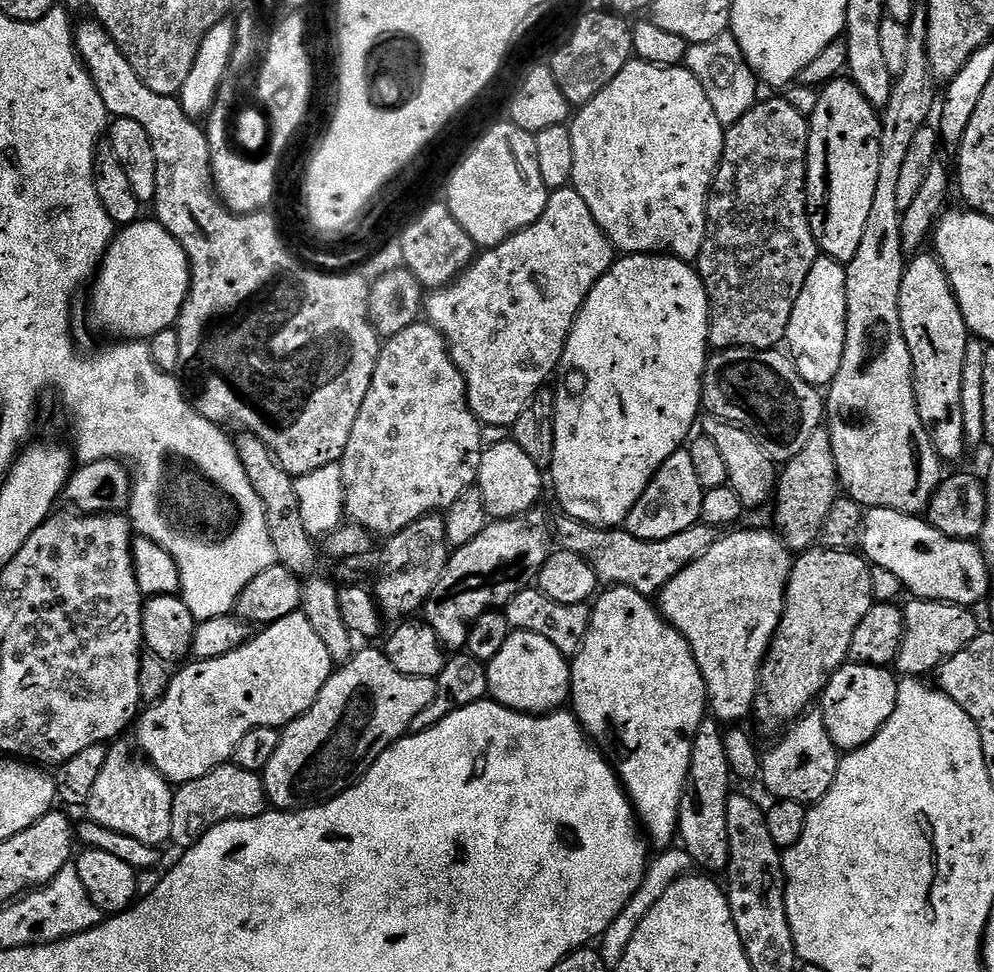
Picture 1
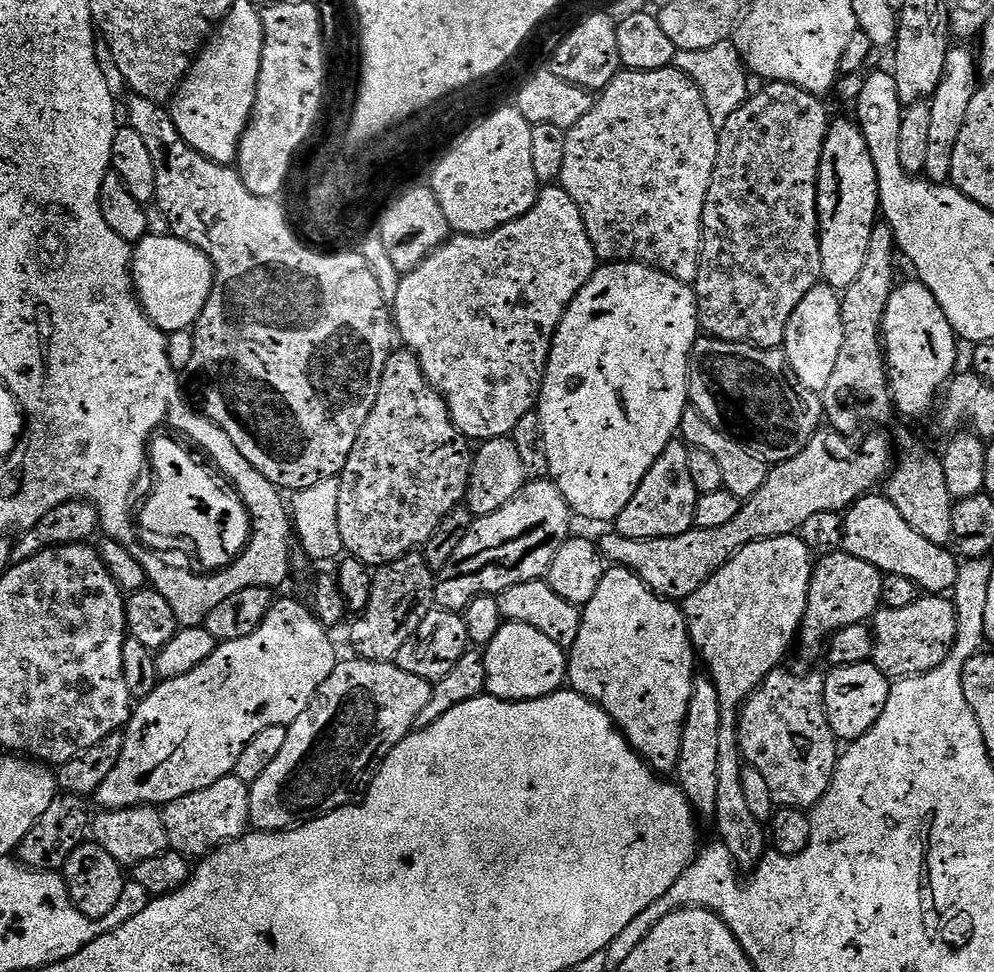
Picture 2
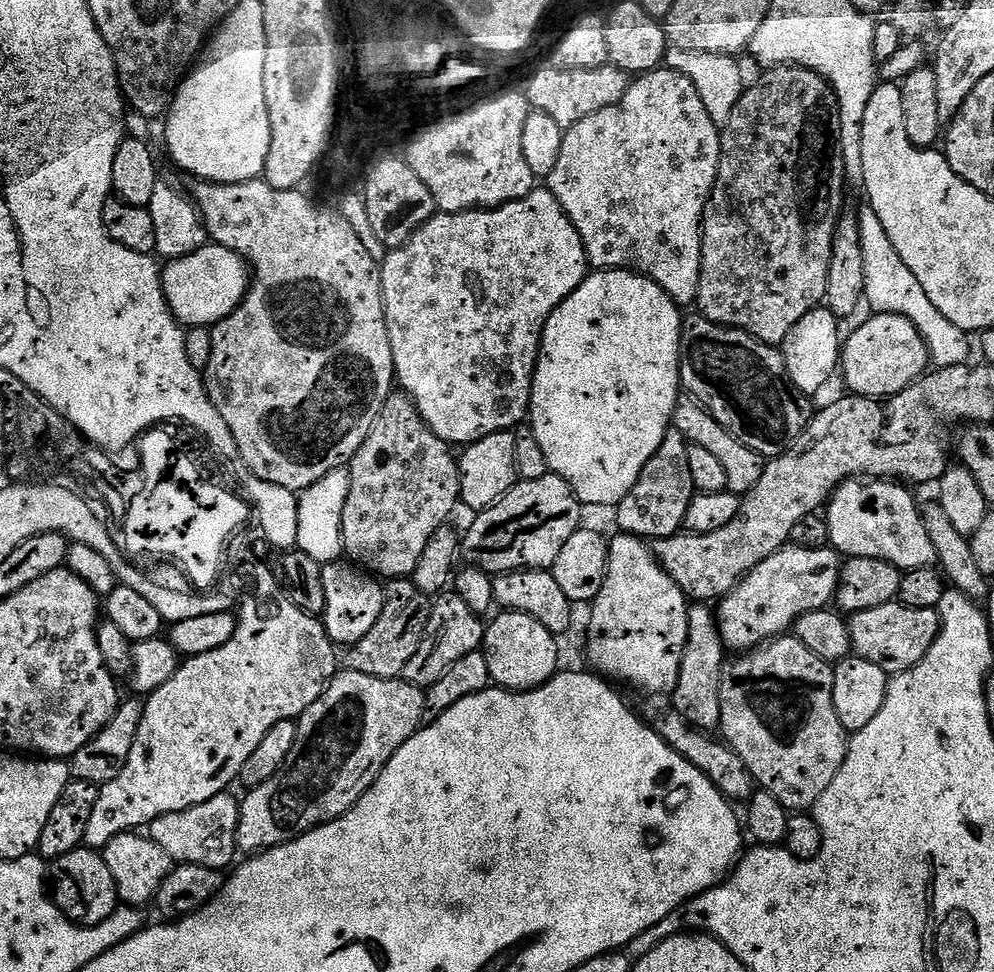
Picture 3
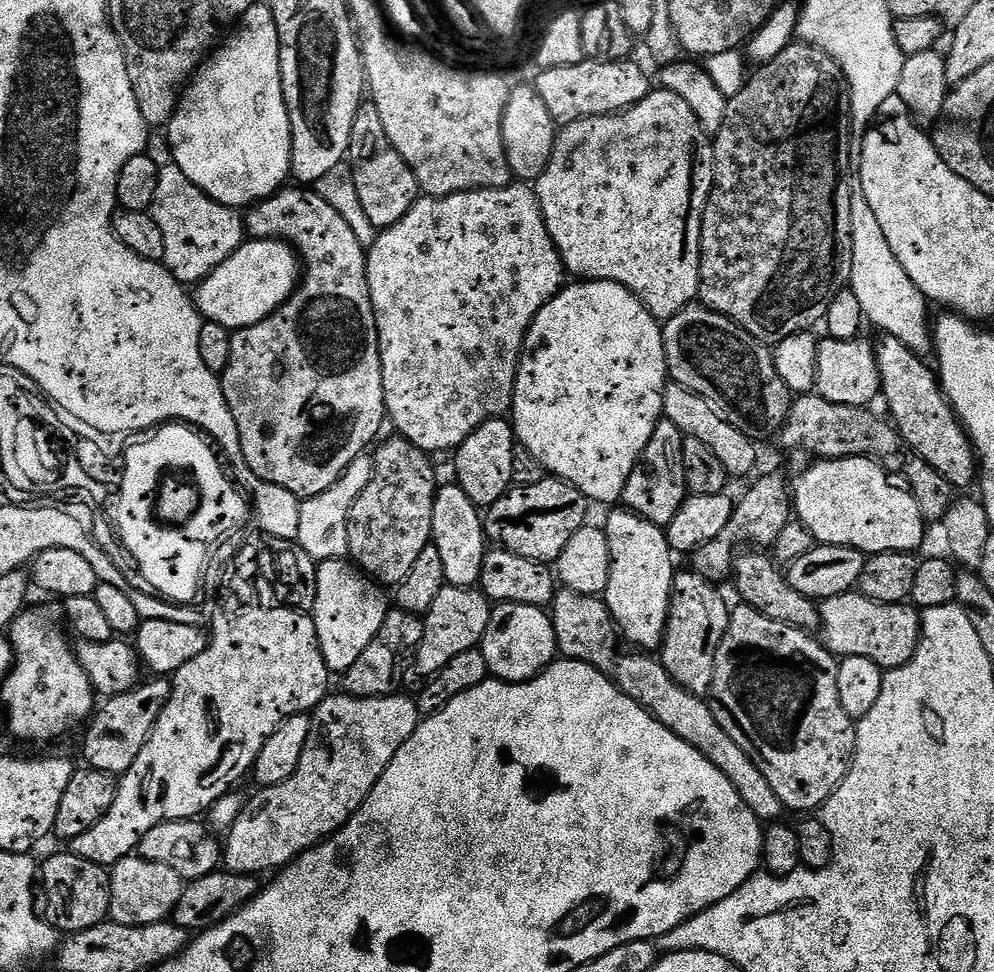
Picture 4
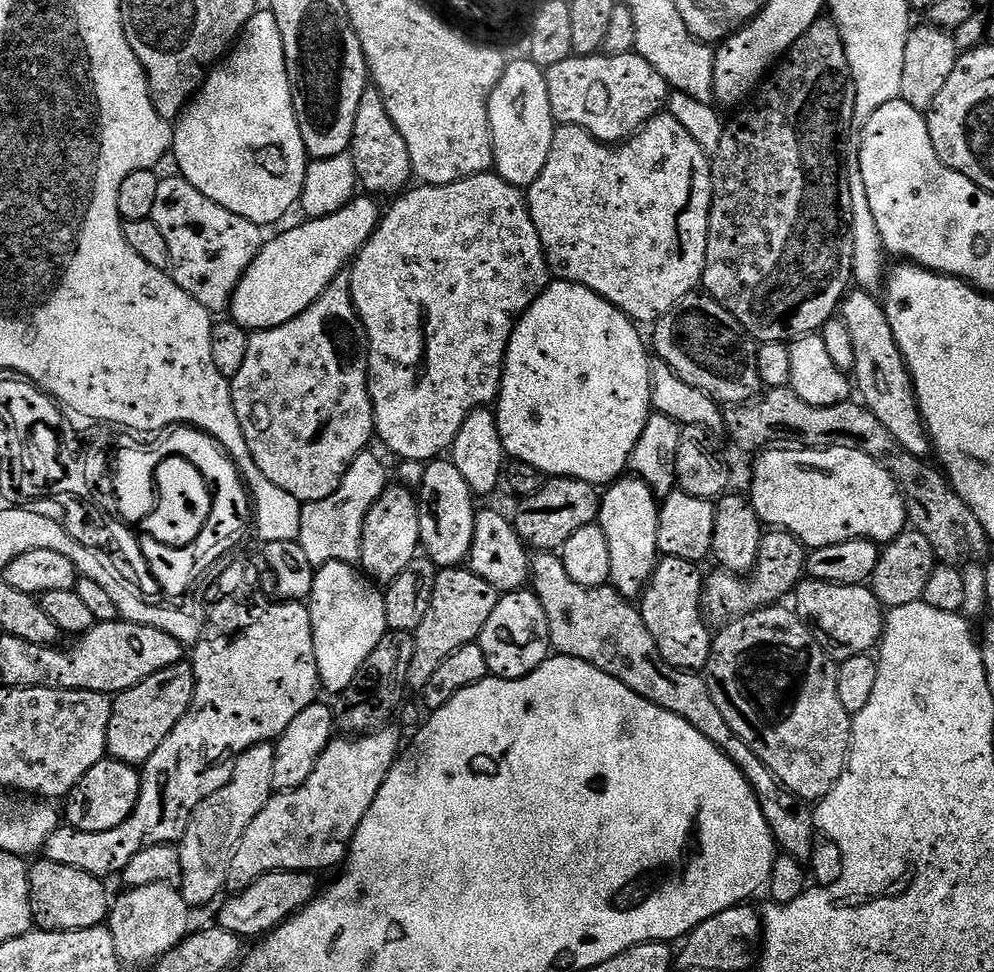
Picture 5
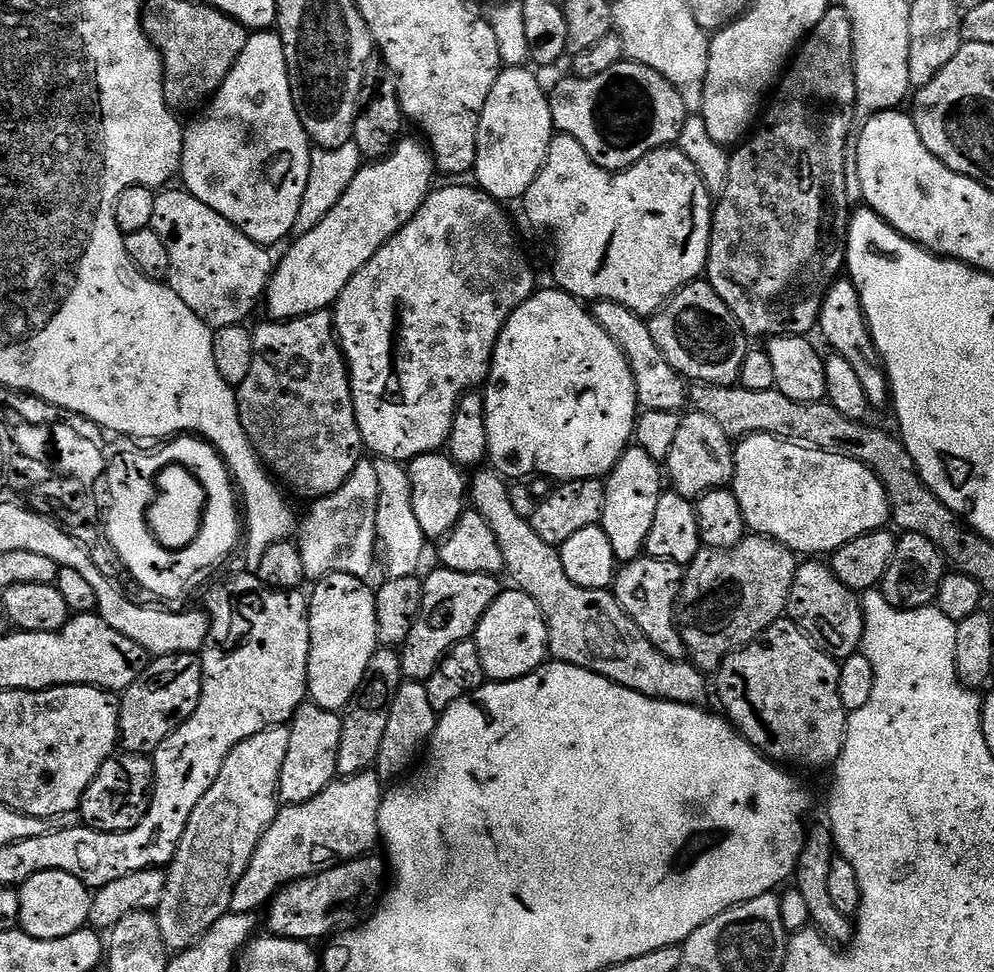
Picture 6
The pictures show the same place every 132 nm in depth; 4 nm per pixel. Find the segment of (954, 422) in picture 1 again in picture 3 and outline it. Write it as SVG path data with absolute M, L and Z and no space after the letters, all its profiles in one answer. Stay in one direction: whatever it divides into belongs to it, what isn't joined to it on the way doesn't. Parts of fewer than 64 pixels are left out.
M881 312L869 315L869 317L865 324L858 325L849 336L847 333L843 341L839 371L842 376L844 372L844 384L848 387L845 389L857 396L873 398L896 396L902 390L911 388L921 376L929 371L928 347L922 334L918 334L916 327L906 318L898 314L882 314Z

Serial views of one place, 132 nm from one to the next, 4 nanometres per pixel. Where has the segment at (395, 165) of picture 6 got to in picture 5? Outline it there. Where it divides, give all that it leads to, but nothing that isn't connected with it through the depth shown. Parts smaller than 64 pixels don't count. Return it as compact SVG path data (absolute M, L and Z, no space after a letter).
M372 198L360 199L352 199L342 210L321 220L305 219L304 224L298 225L297 228L288 228L281 236L274 237L272 241L269 239L233 290L230 303L231 319L252 332L261 332L298 318L302 310L309 308L329 288L333 280L349 267L350 261L368 243L376 225L380 223L382 208L375 204L377 201Z

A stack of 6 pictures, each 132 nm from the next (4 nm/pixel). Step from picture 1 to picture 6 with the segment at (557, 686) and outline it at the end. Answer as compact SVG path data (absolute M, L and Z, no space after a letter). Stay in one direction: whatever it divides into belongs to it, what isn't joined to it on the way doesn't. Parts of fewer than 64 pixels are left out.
M501 591L476 627L478 658L482 658L485 677L492 682L522 678L541 667L549 655L548 627L538 602L525 592L511 591Z

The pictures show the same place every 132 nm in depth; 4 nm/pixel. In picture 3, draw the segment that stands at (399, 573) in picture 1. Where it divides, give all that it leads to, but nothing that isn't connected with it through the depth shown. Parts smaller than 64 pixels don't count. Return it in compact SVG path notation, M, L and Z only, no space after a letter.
M410 578L388 580L384 589L384 605L378 614L378 622L370 629L370 634L357 644L351 645L348 652L343 653L342 664L349 672L370 674L374 678L394 680L403 677L406 662L418 654L418 646L422 642L422 634L426 630L426 622L430 622L430 610L433 597L427 596Z

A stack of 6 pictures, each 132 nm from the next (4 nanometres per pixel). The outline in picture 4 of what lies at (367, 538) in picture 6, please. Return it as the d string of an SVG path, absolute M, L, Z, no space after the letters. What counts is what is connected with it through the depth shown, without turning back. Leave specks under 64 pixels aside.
M365 454L354 458L354 462L350 462L350 466L346 466L342 478L338 478L338 482L334 482L334 486L330 486L330 490L317 496L307 497L301 503L296 540L302 546L302 550L306 550L306 554L310 554L310 558L319 562L343 560L348 556L350 510L354 506L354 502L358 502L358 494L362 494L362 490L366 490L366 485L373 474L374 462L371 455Z

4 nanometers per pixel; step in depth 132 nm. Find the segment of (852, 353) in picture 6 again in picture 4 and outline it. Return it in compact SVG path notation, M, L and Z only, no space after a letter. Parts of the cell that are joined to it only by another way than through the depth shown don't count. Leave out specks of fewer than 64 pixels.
M881 335L880 341L875 341L876 365L880 375L880 391L882 400L888 403L887 415L891 423L900 434L901 441L912 451L913 457L926 461L946 482L950 482L953 489L968 488L977 483L978 480L978 457L975 448L972 447L972 439L964 430L963 424L960 423L952 405L948 403L948 397L944 394L944 389L940 387L940 381L937 373L932 372L923 364L921 357L909 350L898 338L893 336Z

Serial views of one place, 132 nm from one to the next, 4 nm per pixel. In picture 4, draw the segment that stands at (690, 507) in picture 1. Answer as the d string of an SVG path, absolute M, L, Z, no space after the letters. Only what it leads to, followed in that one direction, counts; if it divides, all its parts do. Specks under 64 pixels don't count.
M662 418L656 424L654 434L650 434L650 442L646 442L646 450L642 450L622 497L623 507L629 512L646 518L646 522L654 522L662 529L674 522L674 514L678 514L682 502L690 494L686 486L686 465L682 463L684 437L674 422Z

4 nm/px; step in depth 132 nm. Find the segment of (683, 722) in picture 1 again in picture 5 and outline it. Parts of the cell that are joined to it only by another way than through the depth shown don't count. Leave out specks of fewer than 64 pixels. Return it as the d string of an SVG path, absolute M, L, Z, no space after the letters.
M628 474L607 485L600 501L598 523L610 546L610 584L626 600L635 601L648 587L660 556L658 546L658 497L646 482Z

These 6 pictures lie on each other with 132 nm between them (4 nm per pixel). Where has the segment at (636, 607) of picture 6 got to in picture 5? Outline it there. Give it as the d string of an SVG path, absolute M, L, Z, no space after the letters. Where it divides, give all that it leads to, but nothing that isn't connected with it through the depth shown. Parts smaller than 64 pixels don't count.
M666 556L657 559L656 569L650 578L648 587L644 589L638 600L640 613L646 622L646 630L650 630L650 638L654 638L654 646L658 646L658 654L662 654L662 658L666 658L666 662L670 662L670 666L681 668L683 672L700 672L701 670L707 669L708 659L710 658L710 650L712 649L712 637L714 632L713 629L708 629L710 624L704 615L704 581L706 576L705 573L700 573L700 570L702 570L700 564L695 564L694 562L686 562L686 558L670 558L669 556Z

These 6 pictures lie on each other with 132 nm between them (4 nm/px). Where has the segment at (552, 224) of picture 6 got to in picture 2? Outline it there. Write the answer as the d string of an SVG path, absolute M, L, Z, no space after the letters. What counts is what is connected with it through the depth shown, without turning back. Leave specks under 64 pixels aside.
M674 66L645 72L622 70L614 78L614 82L610 82L610 86L606 86L604 91L595 97L590 114L586 114L586 118L582 118L582 122L567 129L567 133L566 158L562 161L562 174L558 184L559 187L566 190L566 194L570 194L570 198L574 198L574 202L582 214L586 234L594 246L597 257L604 262L647 264L649 268L657 268L660 272L678 278L683 284L692 284L700 269L700 241L704 231L702 210L718 158L718 130L714 126L714 122L710 122L710 110L706 110L706 102L696 83L685 72L679 72Z

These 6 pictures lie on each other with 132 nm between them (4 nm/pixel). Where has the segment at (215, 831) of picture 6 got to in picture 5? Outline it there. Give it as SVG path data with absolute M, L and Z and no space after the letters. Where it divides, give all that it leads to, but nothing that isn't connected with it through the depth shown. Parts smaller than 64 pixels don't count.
M272 742L250 746L250 750L236 759L230 782L226 782L222 790L214 790L214 794L202 801L188 819L184 837L178 841L178 887L189 906L208 904L220 891L225 891L230 862L234 858L234 850L238 850L238 842L242 842L242 834L246 834L246 826L262 814L262 806L266 806L274 794L275 749L276 745Z

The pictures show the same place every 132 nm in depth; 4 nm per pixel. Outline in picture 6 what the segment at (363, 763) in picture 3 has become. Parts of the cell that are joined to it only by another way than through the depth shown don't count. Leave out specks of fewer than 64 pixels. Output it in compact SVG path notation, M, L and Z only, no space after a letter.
M369 770L359 772L357 776L346 776L333 780L330 786L326 786L326 790L322 790L322 794L310 798L310 802L281 807L274 822L266 830L266 834L262 834L246 866L246 874L242 874L234 890L234 898L230 898L230 910L234 914L246 914L247 916L259 913L259 908L261 907L261 911L265 906L271 904L276 893L287 884L293 884L296 880L304 880L308 876L316 876L348 860L356 860L362 855L371 853L375 849L372 847L381 839L381 799L382 781L375 771Z

